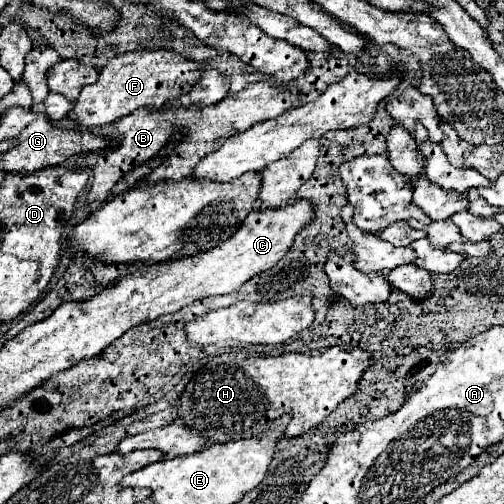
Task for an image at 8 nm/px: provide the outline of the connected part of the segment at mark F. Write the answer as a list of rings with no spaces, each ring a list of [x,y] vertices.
[[[159,49],[129,51],[129,53],[115,55],[99,71],[99,79],[93,85],[81,89],[81,95],[75,101],[75,107],[71,109],[67,119],[87,129],[87,127],[101,127],[101,125],[115,123],[117,119],[131,115],[141,107],[161,109],[169,101],[189,93],[191,85],[201,77],[201,71],[203,65]]]

